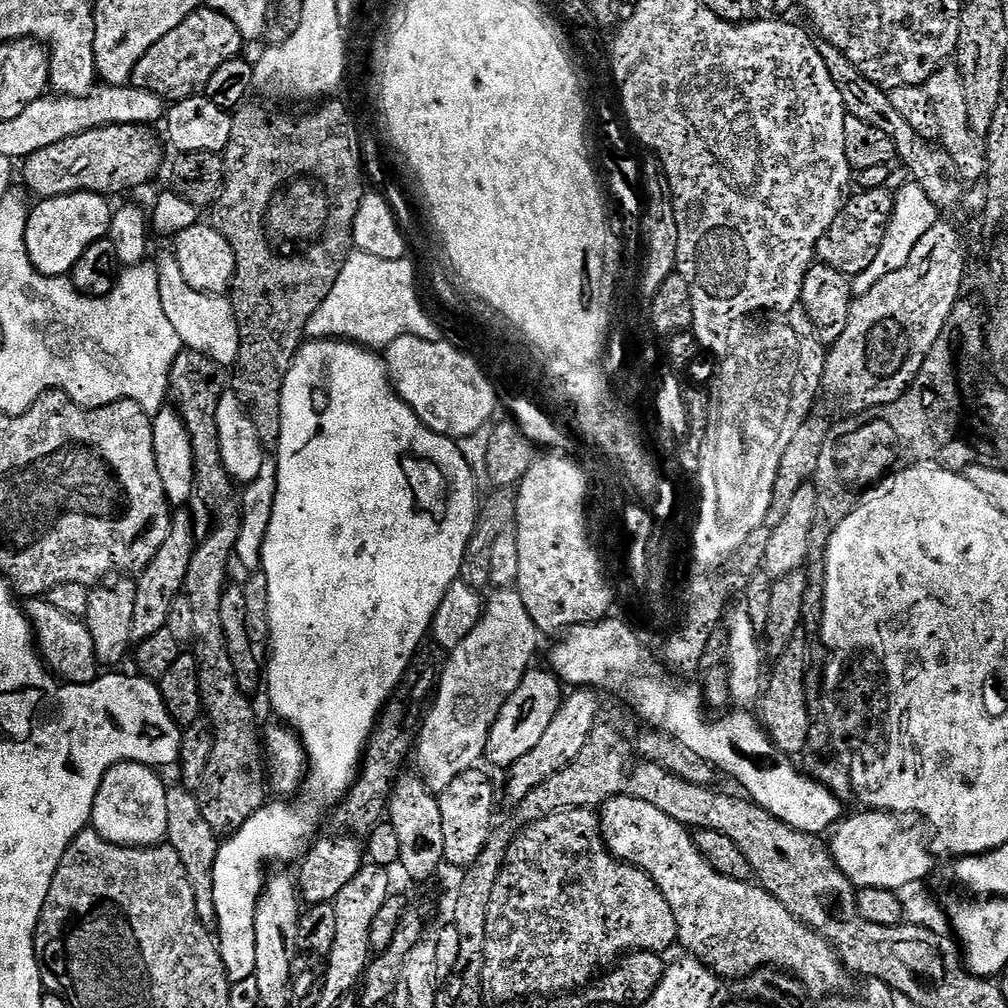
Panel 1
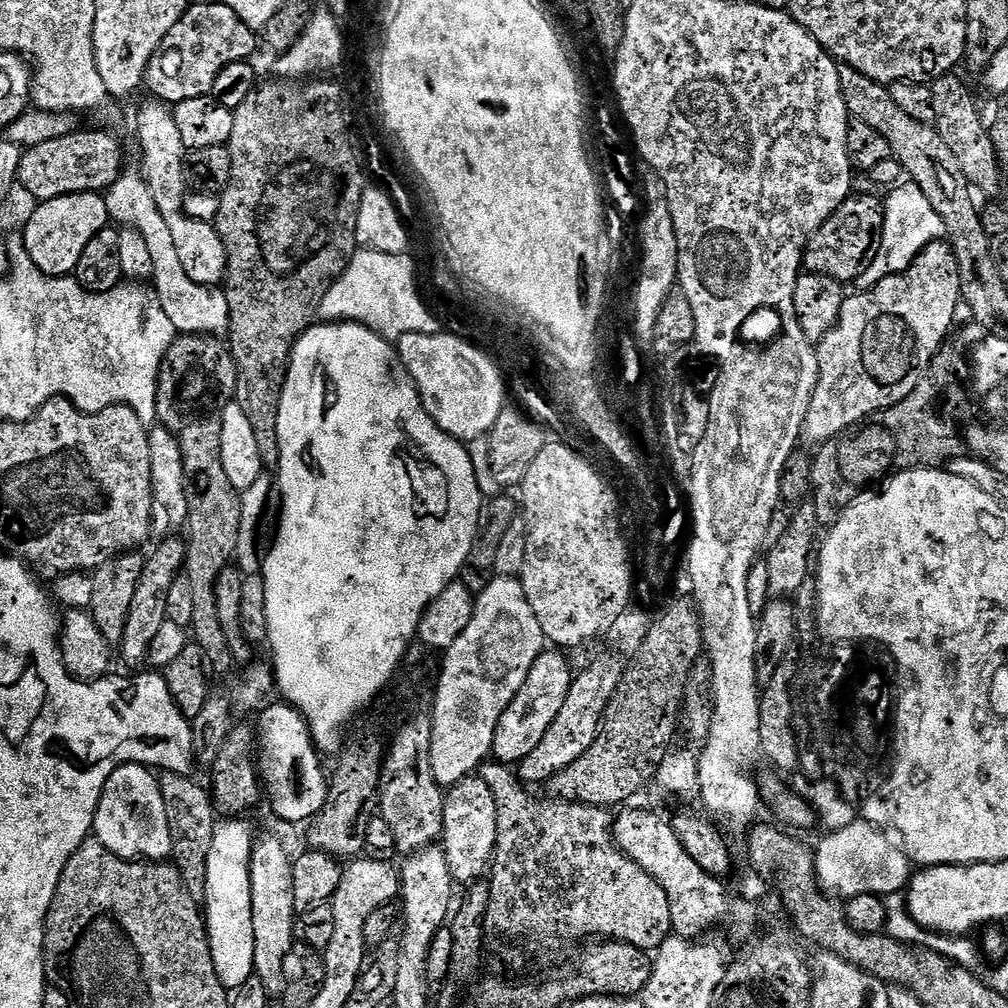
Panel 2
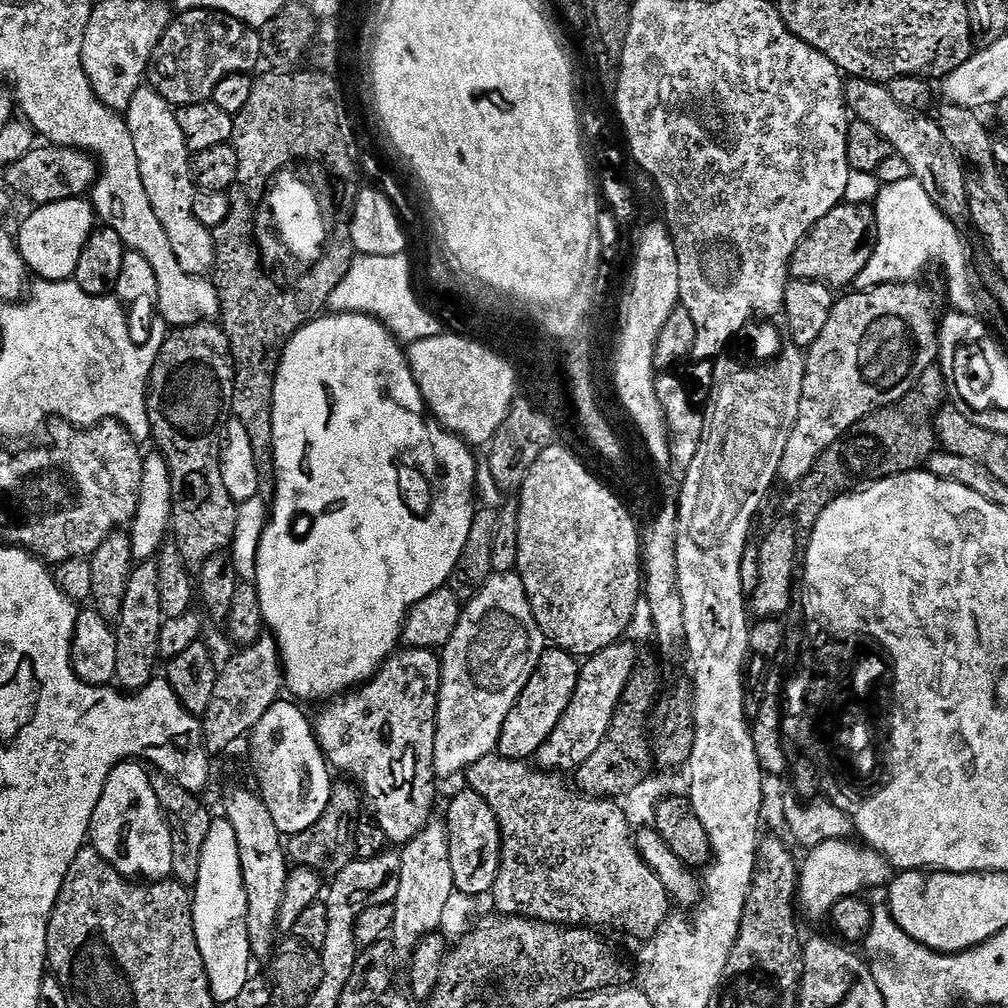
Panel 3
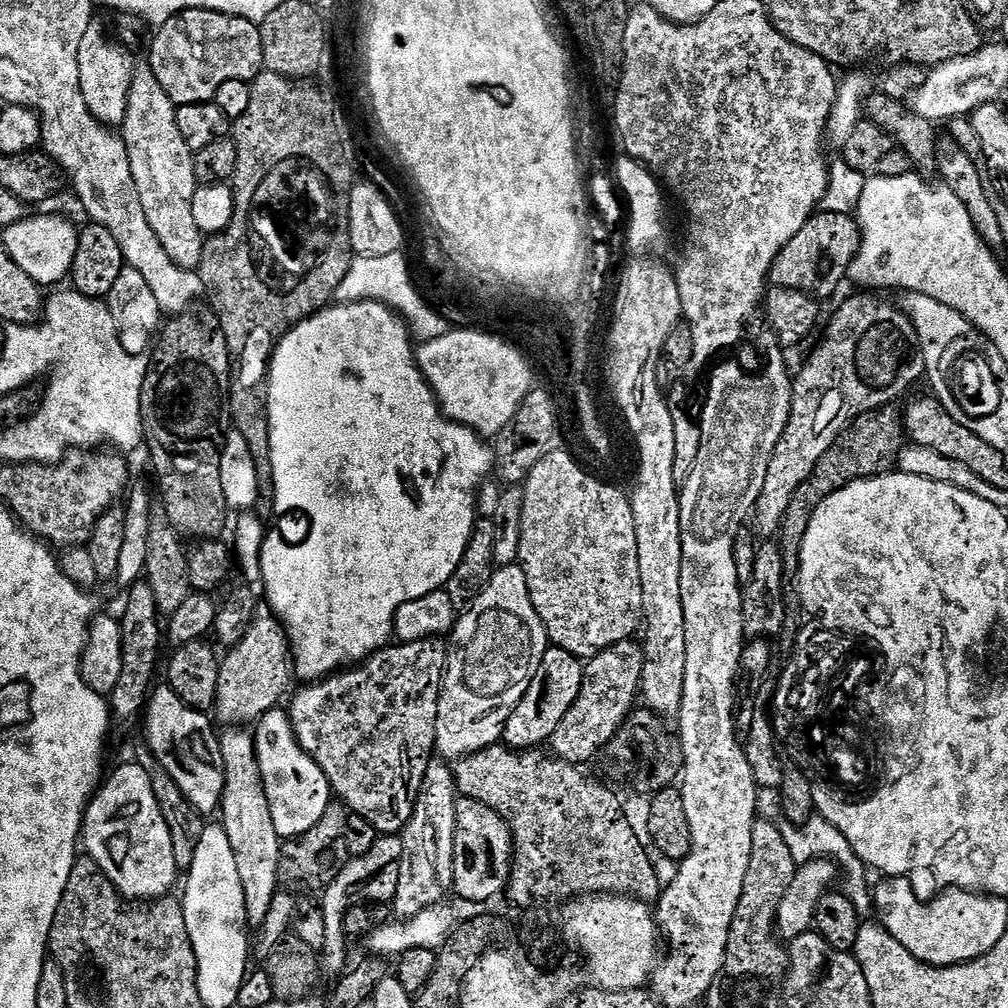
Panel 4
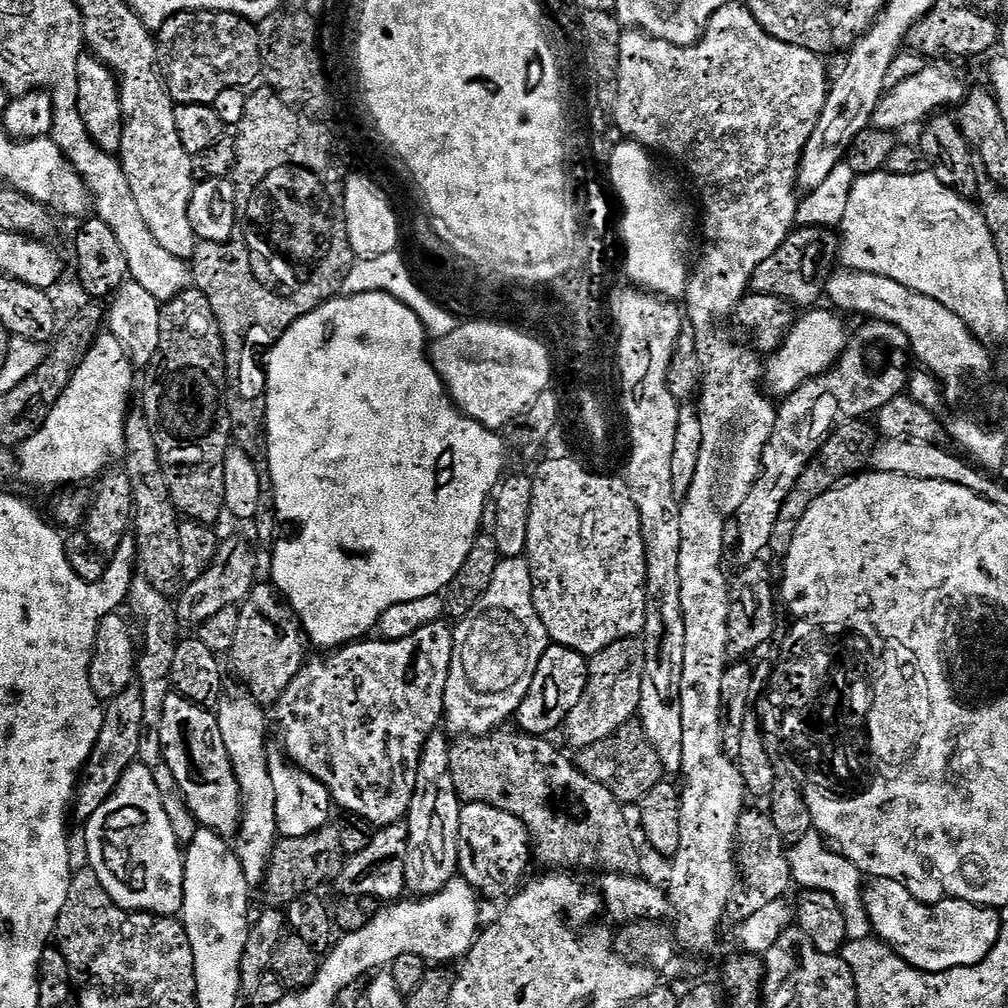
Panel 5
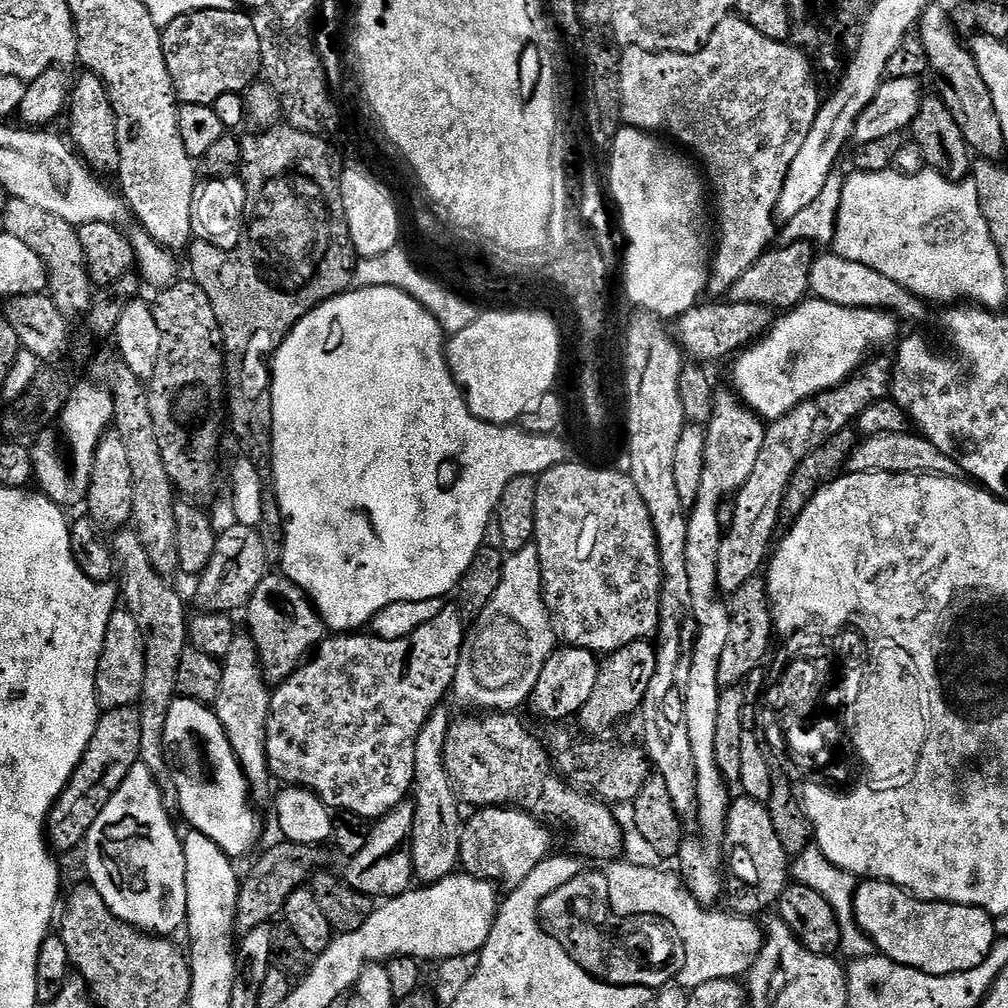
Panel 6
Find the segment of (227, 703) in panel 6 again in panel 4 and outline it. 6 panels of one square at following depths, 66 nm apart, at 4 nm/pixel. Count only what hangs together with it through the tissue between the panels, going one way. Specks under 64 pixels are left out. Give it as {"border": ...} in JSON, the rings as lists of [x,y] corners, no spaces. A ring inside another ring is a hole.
{"border":[[[228,726],[219,733],[224,767],[224,799],[221,811],[224,812],[222,826],[230,838],[232,852],[238,862],[238,878],[244,888],[244,901],[249,921],[263,922],[266,910],[278,891],[276,880],[280,875],[281,839],[278,830],[274,830],[274,814],[258,770],[256,738],[244,726]]]}

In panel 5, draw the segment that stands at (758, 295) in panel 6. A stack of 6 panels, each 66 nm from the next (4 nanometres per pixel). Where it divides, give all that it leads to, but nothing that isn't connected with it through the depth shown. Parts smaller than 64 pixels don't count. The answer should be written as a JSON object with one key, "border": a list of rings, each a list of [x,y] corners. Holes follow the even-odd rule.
{"border":[[[797,227],[786,238],[786,242],[782,242],[782,246],[778,246],[778,250],[774,254],[770,254],[770,258],[766,258],[766,262],[762,262],[762,266],[758,266],[758,270],[754,270],[750,285],[751,291],[781,296],[783,300],[790,301],[794,306],[801,306],[800,304],[808,304],[804,306],[819,305],[816,303],[820,299],[821,301],[825,299],[825,284],[828,283],[829,276],[834,272],[837,260],[838,236],[835,231],[828,228]]]}

